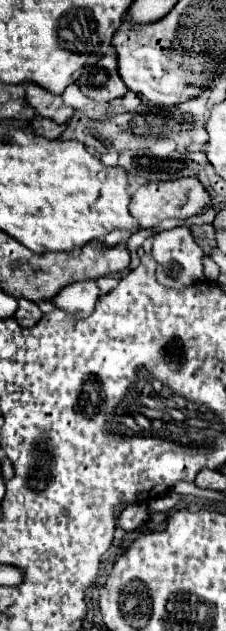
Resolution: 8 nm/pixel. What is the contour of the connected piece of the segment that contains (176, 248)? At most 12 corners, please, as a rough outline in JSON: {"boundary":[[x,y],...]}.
{"boundary":[[188,228],[156,234],[156,280],[186,288],[202,274],[204,252]]}

